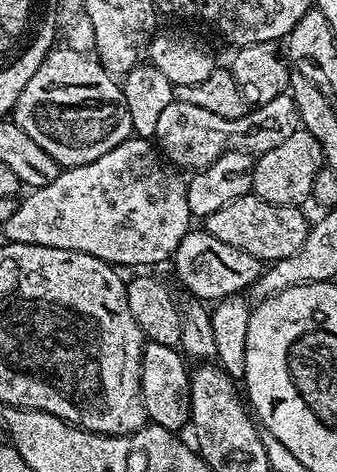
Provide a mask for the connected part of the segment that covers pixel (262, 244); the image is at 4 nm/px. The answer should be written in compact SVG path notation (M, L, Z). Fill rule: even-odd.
M255 194L242 198L234 198L222 210L214 210L214 214L203 217L203 231L214 234L214 238L226 242L226 246L234 246L234 250L242 250L246 254L254 254L262 262L273 262L289 258L308 237L310 220L300 213L299 207L291 204L271 204Z

